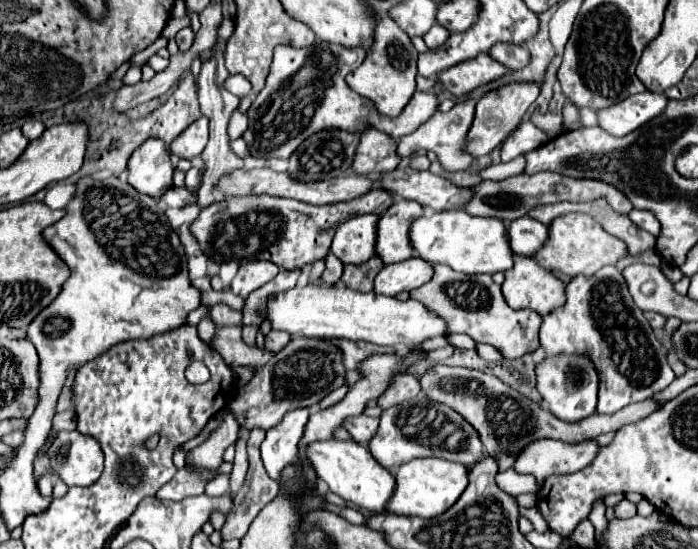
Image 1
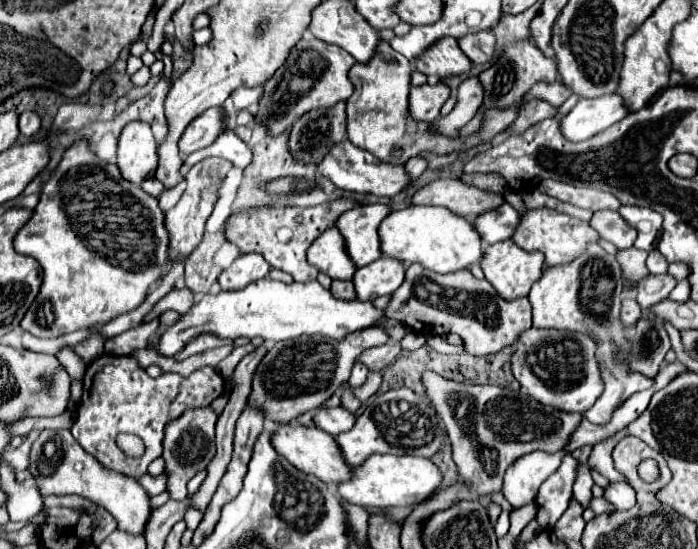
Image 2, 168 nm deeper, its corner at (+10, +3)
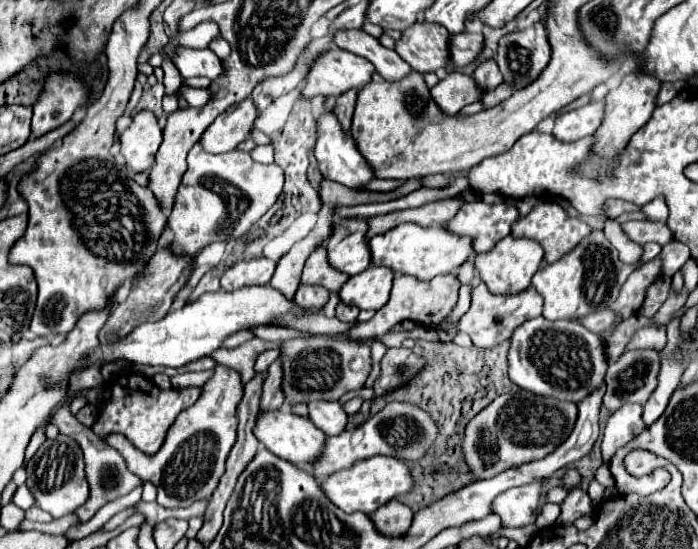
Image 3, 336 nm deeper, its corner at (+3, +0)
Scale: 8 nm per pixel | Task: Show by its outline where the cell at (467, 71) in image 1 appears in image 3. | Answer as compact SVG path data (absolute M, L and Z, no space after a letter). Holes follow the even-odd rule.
M418 21L416 25L412 25L410 29L406 29L402 33L402 39L396 43L396 53L418 73L426 75L438 69L446 69L450 63L448 57L448 39L450 33L442 27L442 25L426 25L422 21Z

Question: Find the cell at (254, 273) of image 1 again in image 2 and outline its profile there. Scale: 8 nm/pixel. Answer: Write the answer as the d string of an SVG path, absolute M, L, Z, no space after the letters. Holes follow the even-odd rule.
M243 254L219 274L217 282L223 290L239 290L249 282L265 278L269 270L271 266L265 262L265 258L261 258L261 254Z

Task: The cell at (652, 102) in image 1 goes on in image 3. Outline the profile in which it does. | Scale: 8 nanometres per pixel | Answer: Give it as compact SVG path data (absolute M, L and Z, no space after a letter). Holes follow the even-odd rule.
M592 101L580 109L556 117L552 135L564 143L578 141L580 137L594 135L604 119L604 101Z

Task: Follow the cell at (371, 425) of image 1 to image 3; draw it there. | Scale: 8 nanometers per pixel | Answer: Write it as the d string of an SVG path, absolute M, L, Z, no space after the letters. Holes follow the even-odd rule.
M312 401L308 403L308 411L310 411L310 421L318 429L322 429L328 437L346 431L348 415L338 401Z

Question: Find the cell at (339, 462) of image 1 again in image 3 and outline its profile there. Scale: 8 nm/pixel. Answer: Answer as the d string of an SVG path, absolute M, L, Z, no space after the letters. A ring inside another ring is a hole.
M288 409L260 413L254 427L254 435L258 437L260 443L264 443L268 451L294 465L304 465L304 463L312 465L312 461L316 461L316 457L320 457L320 453L324 451L324 441L326 441L324 433L320 433L320 429L312 425L312 421L298 417Z

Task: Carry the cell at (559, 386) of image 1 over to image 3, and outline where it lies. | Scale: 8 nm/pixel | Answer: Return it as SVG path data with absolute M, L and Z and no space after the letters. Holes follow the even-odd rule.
M544 317L528 319L510 339L508 375L518 387L536 395L580 403L588 393L606 385L606 371L608 359L604 341L578 321L548 321Z

